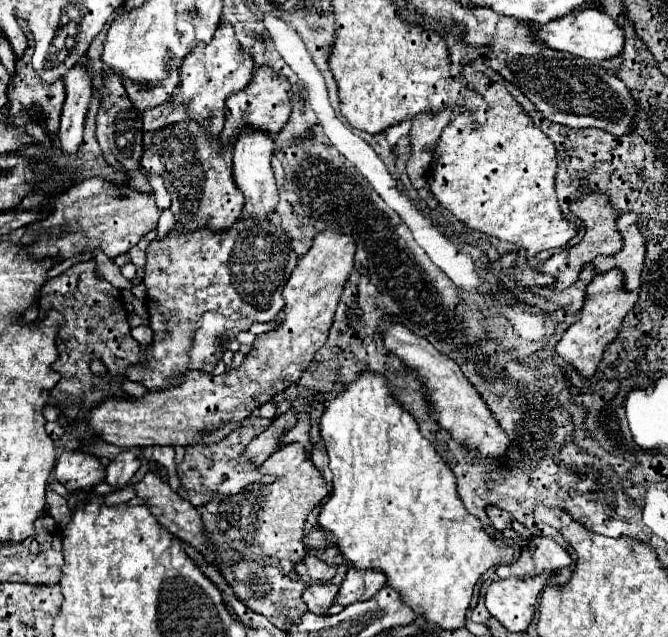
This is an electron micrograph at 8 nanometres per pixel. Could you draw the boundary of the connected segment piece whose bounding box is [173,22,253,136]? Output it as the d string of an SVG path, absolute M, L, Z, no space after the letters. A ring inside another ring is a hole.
M221 22L215 30L215 36L209 44L197 46L195 50L191 50L191 54L187 54L187 58L181 62L181 80L179 86L173 94L173 102L177 104L189 104L187 116L185 118L195 118L201 122L201 126L211 134L217 136L223 130L223 114L225 114L225 100L233 94L239 92L241 88L245 88L249 84L253 76L253 56L243 50L243 46L239 44L239 40L235 38L235 30L229 22Z

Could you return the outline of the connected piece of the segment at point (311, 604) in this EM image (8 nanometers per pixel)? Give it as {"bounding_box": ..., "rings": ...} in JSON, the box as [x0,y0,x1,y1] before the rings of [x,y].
{"bounding_box":[303,582,337,616],"rings":[[[319,582],[319,584],[311,584],[305,592],[303,592],[303,600],[307,604],[307,608],[313,614],[323,614],[329,616],[329,606],[333,604],[333,598],[337,596],[337,586],[331,582]]]}

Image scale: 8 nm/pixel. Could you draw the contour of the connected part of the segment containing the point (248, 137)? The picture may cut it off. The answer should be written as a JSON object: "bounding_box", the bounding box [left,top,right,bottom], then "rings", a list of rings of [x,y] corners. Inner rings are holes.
{"bounding_box":[233,130,279,220],"rings":[[[247,130],[247,134],[239,134],[235,142],[235,154],[233,154],[233,176],[237,188],[245,196],[243,206],[243,218],[257,218],[265,220],[269,218],[267,212],[275,210],[275,204],[279,200],[277,196],[277,184],[271,170],[271,156],[273,156],[275,140],[271,134],[259,134],[259,130]]]}

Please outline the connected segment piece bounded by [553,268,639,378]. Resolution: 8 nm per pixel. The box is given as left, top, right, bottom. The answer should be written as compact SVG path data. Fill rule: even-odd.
M619 268L597 274L593 278L593 282L587 286L587 300L581 308L581 320L577 324L569 326L569 330L563 334L563 338L559 340L559 344L553 350L555 358L569 360L569 364L573 368L577 368L579 374L585 378L591 378L595 374L607 344L611 344L617 338L623 318L633 310L635 302L639 300L639 292L625 290L623 280L625 278L623 278L623 272L619 272Z

